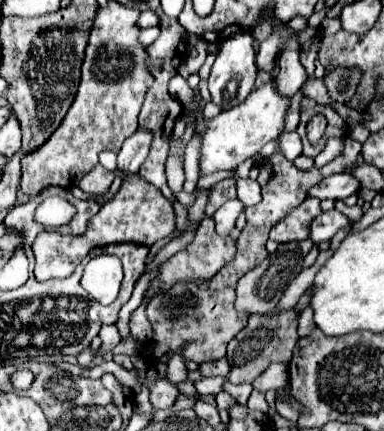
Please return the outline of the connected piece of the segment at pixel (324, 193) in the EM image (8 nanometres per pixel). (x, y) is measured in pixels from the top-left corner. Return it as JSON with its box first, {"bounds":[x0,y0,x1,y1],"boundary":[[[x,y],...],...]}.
{"bounds":[307,172,359,200],"boundary":[[[341,172],[341,174],[333,174],[327,176],[325,180],[321,180],[319,184],[311,186],[307,190],[309,198],[319,198],[319,200],[343,200],[351,194],[355,194],[359,190],[359,182],[351,176],[351,172]]]}

